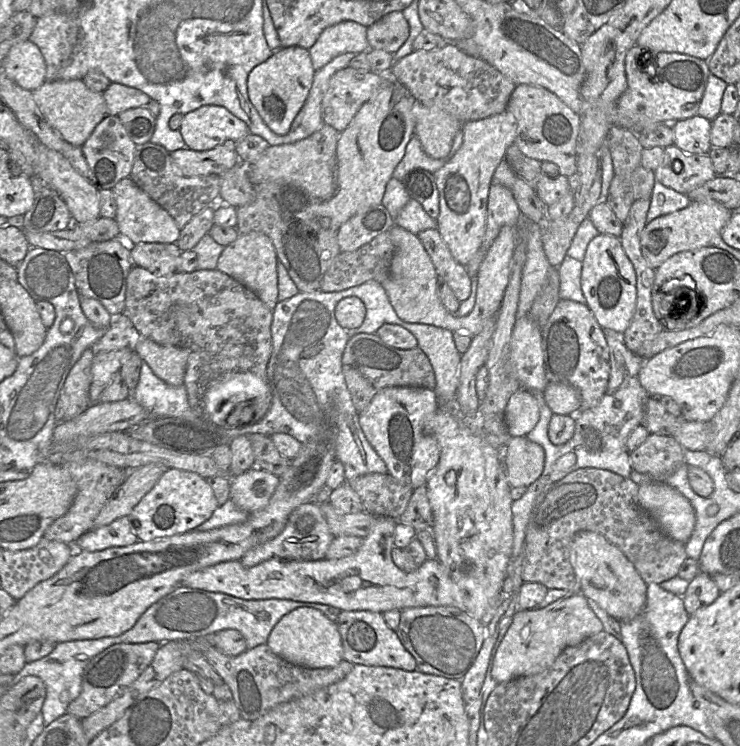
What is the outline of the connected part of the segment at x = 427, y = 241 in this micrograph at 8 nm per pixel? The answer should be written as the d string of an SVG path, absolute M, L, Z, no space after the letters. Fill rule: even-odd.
M437 228L420 232L418 238L426 249L439 278L443 279L462 302L471 293L471 277L465 266L458 263Z

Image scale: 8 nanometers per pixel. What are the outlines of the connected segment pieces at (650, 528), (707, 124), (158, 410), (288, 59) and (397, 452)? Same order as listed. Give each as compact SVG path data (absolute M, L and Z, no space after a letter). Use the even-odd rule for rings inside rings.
M596 468L572 471L561 480L545 486L534 503L526 529L524 582L540 582L548 589L563 589L580 593L580 583L571 563L570 544L575 535L581 531L603 535L624 554L646 584L660 584L675 577L681 564L687 559L685 544L668 537L657 522L641 508L638 501L638 489L639 485L631 479Z
M699 115L678 120L671 124L674 132L674 145L685 153L707 154L710 143L711 121Z
M144 361L141 366L138 384L131 392L131 397L147 410L151 418L176 417L186 420L198 420L202 417L198 410L191 408L189 405L184 385L172 386L167 384L160 379Z
M299 46L280 47L250 71L247 79L249 99L274 133L284 135L290 131L293 119L308 96L314 74L309 50Z
M390 387L379 390L369 406L359 413L363 433L384 461L387 473L413 489L425 486L440 458L440 448L433 435L424 434L425 422L438 409L434 390L418 387Z

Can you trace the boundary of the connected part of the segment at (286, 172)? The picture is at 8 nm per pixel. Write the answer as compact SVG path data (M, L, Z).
M331 125L322 126L307 137L293 143L269 145L253 162L247 164L247 176L253 185L263 182L285 182L305 189L325 201L335 192L337 142L340 132Z

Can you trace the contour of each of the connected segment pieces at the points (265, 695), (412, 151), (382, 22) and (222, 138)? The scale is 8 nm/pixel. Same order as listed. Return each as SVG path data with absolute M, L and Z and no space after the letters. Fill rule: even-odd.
M266 643L237 656L225 655L215 647L208 648L203 654L230 688L232 700L238 707L241 718L246 720L255 720L279 704L337 683L345 678L354 666L345 659L338 665L328 668L313 669L294 665L274 654Z
M461 129L454 137L449 153L443 158L435 159L424 152L419 139L413 134L407 143L405 154L395 167L392 176L402 181L404 177L414 169L423 169L435 173L454 156L462 142L463 133Z
M393 11L367 27L369 49L396 52L409 36L409 24L402 11Z
M204 105L186 113L179 131L186 147L195 151L235 143L250 133L244 121L219 105Z

